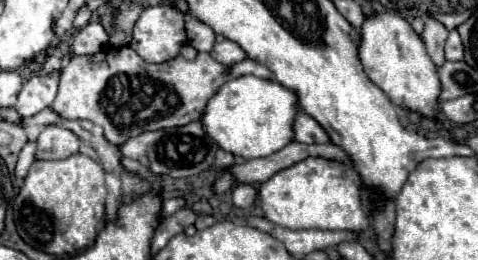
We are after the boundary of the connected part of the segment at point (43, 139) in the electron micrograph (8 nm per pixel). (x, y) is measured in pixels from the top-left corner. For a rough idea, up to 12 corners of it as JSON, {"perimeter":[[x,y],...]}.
{"perimeter":[[63,125],[37,137],[37,159],[67,159],[79,139]]}

